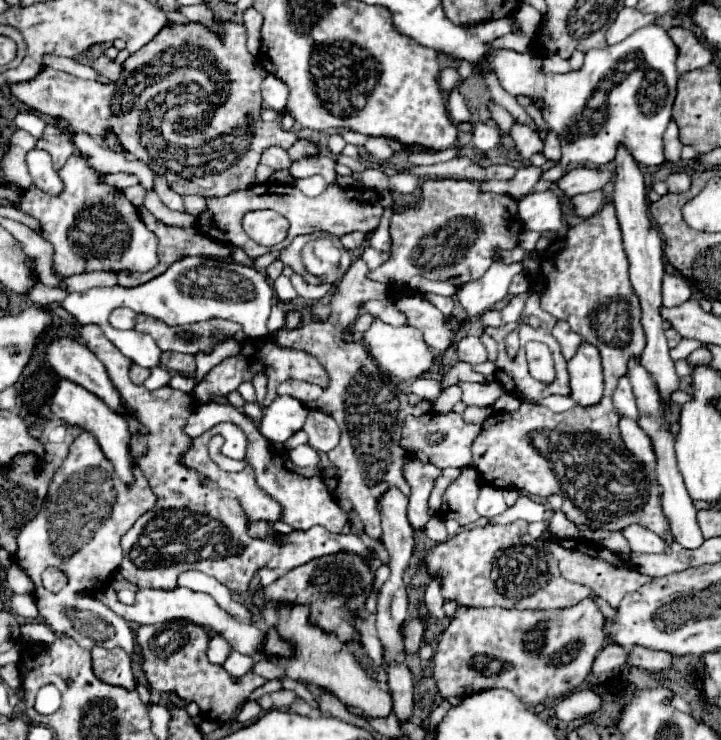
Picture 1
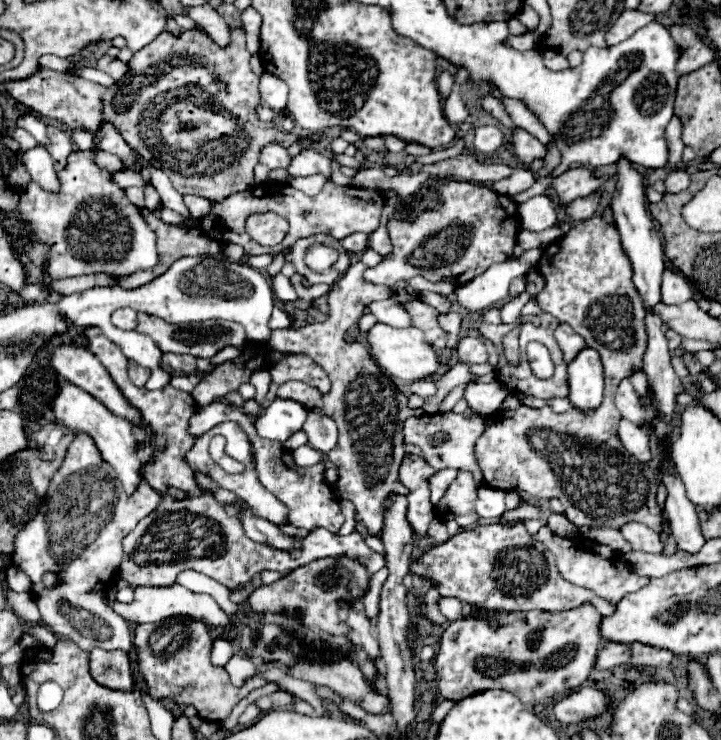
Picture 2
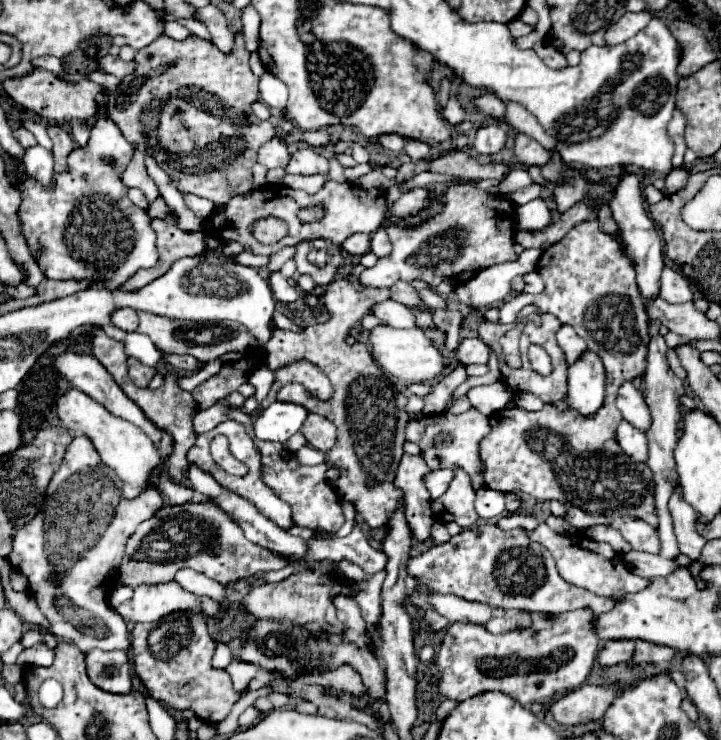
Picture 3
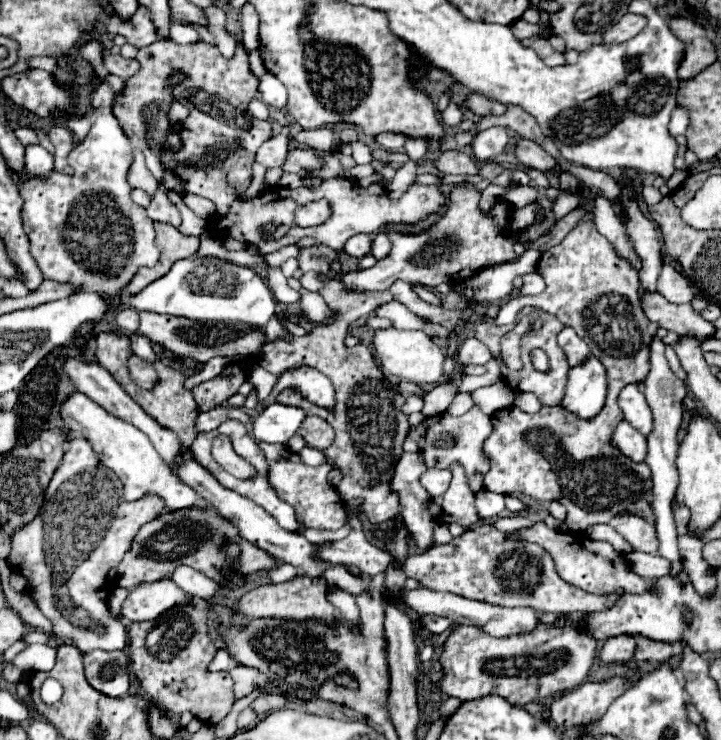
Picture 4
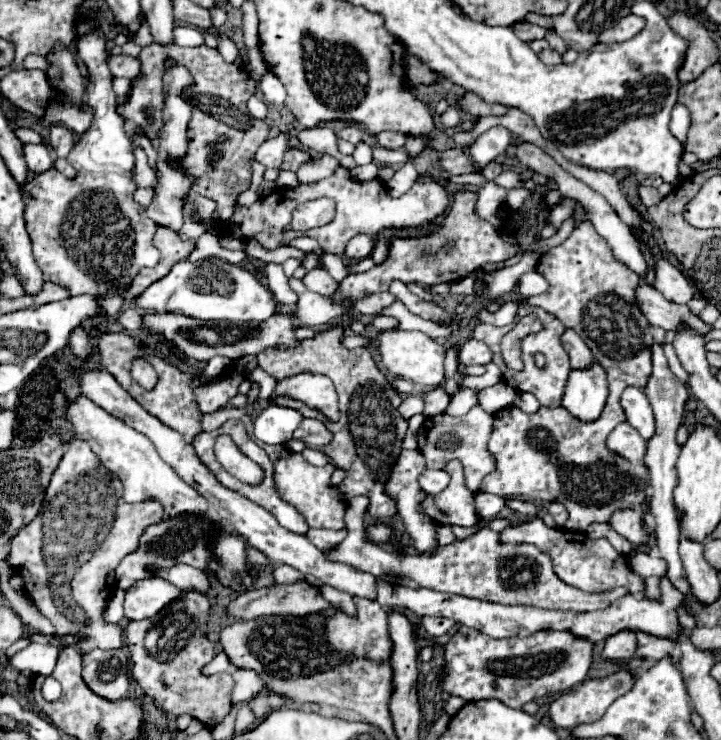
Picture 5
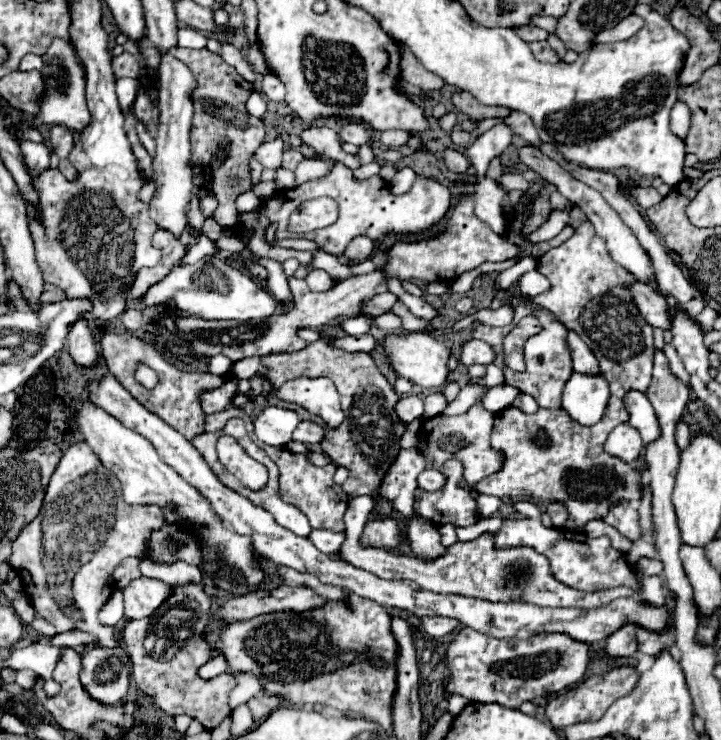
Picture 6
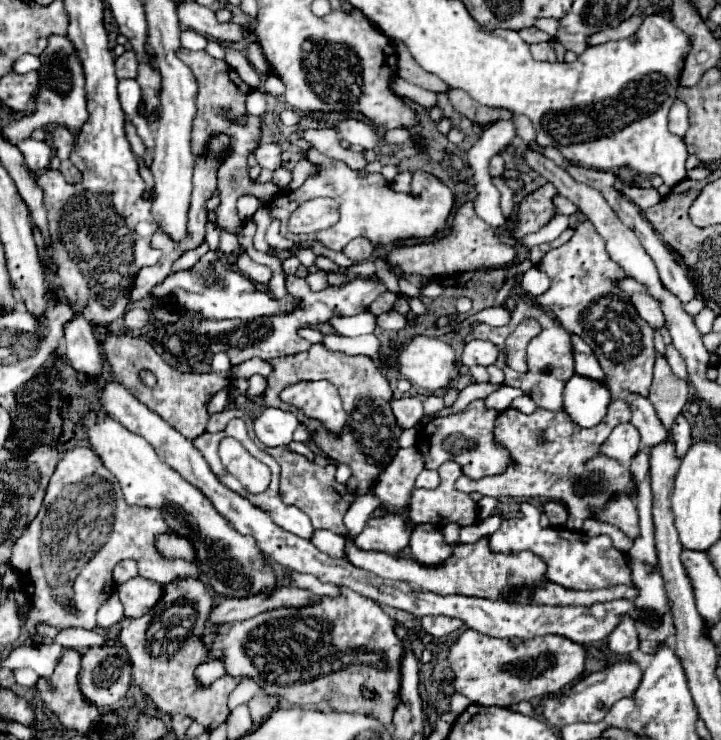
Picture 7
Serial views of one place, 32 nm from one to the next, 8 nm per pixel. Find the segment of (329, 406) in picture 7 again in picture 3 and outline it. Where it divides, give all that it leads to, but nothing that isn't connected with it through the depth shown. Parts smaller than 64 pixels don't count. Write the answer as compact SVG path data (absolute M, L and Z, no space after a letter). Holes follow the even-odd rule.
M302 358L302 360L294 360L294 362L290 362L274 372L274 384L272 384L270 394L268 394L268 404L272 404L276 400L276 392L280 390L280 386L284 386L288 382L304 384L320 400L326 400L332 394L332 384L330 384L328 376L318 366L314 366L312 362Z

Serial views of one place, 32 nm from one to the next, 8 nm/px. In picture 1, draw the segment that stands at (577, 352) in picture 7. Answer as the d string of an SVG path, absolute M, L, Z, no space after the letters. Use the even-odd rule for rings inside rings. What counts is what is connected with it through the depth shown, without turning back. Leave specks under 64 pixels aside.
M558 322L556 326L558 330L552 330L552 334L558 338L558 344L562 348L562 354L566 360L570 360L574 356L574 350L582 344L582 336L576 334L566 322Z

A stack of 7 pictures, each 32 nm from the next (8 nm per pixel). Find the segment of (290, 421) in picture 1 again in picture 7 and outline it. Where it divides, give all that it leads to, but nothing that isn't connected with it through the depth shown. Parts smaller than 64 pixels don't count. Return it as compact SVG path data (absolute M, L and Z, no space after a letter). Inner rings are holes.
M268 406L256 420L254 420L254 432L256 438L270 446L286 446L292 442L292 434L298 426L298 418L292 412L280 410L280 408L272 408Z

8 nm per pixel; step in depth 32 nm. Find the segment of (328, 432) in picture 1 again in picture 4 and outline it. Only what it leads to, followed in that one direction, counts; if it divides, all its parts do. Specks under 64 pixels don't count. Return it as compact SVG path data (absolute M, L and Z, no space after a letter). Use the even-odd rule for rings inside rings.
M306 416L298 428L298 434L306 440L308 446L318 450L326 450L334 442L334 428L320 416Z

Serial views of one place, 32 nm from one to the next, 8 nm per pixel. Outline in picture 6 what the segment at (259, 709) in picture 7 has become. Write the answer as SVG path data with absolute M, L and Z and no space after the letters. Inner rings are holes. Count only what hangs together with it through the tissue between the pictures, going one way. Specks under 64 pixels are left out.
M262 694L262 696L252 698L248 702L248 706L250 706L254 718L260 720L260 718L266 718L268 714L272 714L274 710L278 710L282 706L282 700L278 696L266 696L266 694Z

